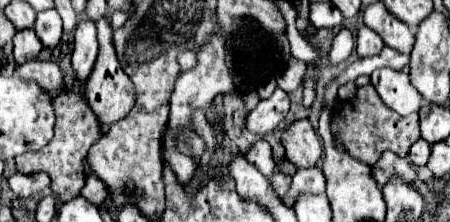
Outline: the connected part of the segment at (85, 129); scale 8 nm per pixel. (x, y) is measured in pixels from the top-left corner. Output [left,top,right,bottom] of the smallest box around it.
[16,85,100,203]

